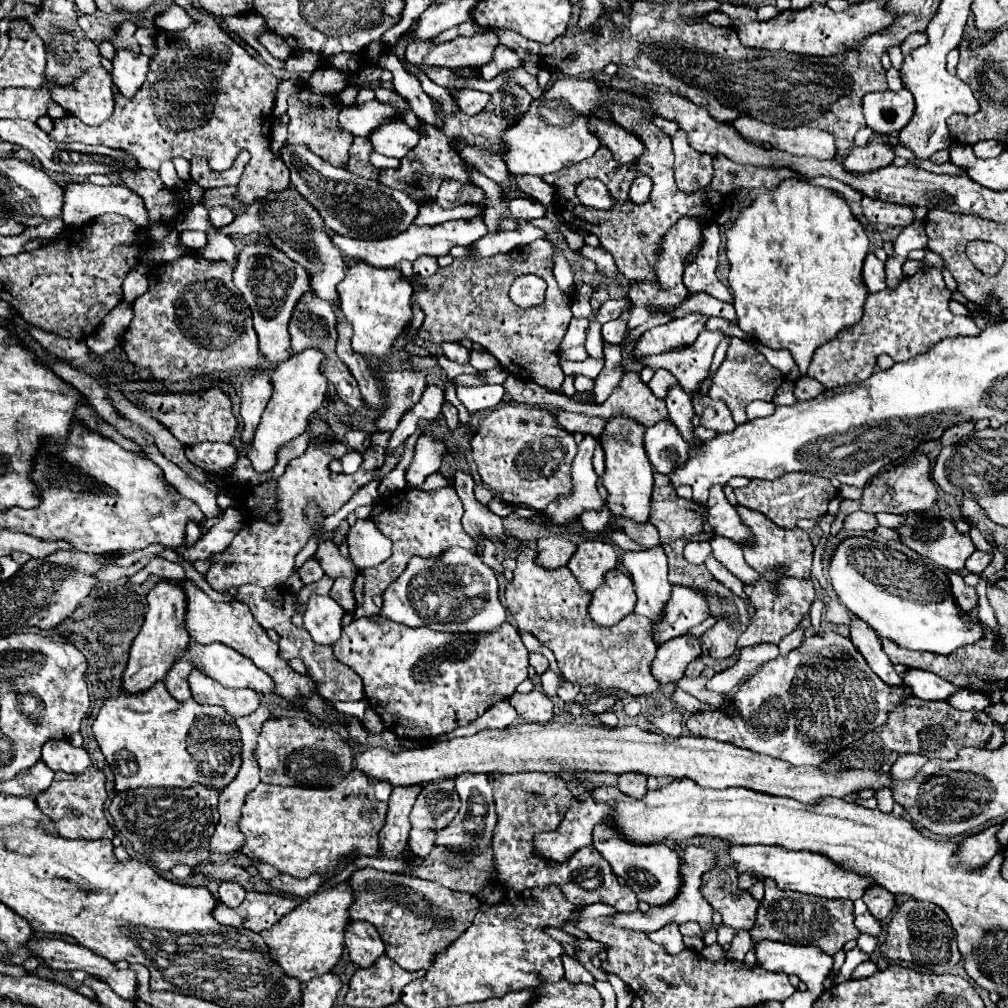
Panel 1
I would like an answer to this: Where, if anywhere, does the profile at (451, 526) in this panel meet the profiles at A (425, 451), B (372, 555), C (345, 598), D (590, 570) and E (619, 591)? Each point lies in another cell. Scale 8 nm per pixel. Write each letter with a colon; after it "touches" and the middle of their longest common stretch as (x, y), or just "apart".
A: touches (412, 488)
B: touches (385, 537)
C: touches (353, 593)
D: apart
E: apart

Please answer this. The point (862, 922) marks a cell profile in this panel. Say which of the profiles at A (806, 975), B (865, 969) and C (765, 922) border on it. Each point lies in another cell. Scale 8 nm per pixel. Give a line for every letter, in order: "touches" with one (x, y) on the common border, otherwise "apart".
A: apart
B: apart
C: touches (852, 918)

